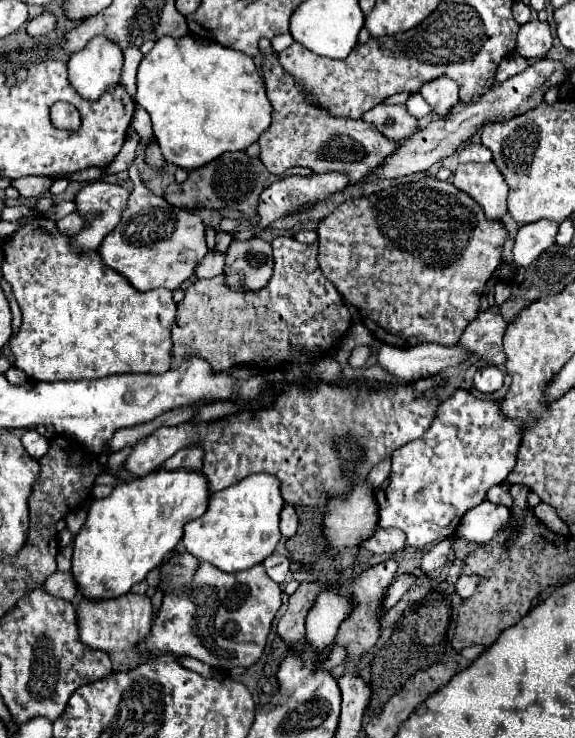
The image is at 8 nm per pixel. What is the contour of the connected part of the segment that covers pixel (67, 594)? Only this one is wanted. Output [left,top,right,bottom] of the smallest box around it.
[45,572,77,602]

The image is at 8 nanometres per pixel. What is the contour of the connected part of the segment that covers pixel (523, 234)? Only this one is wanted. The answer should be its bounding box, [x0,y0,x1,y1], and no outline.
[515,220,559,266]

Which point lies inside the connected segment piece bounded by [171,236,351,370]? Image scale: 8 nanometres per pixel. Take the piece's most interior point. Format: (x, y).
(299, 308)

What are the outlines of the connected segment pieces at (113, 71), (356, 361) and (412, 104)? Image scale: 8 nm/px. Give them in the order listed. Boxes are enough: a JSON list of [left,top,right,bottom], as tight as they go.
[[69,36,121,100],[349,346,369,368],[407,94,431,118]]

